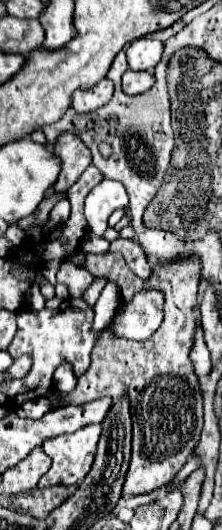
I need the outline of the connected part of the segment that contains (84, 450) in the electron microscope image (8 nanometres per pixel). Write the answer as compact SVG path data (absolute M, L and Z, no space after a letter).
M87 425L73 435L61 435L43 443L51 455L51 469L39 479L39 489L53 485L77 485L93 465L93 455L101 435L101 425Z

